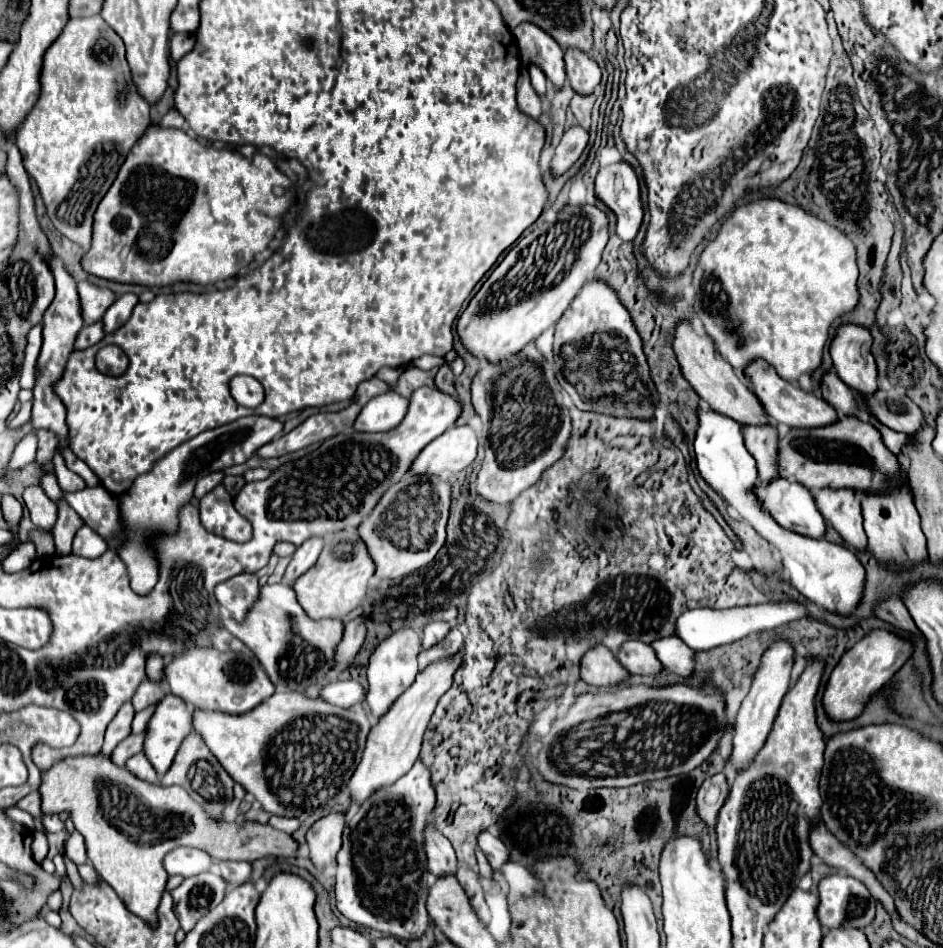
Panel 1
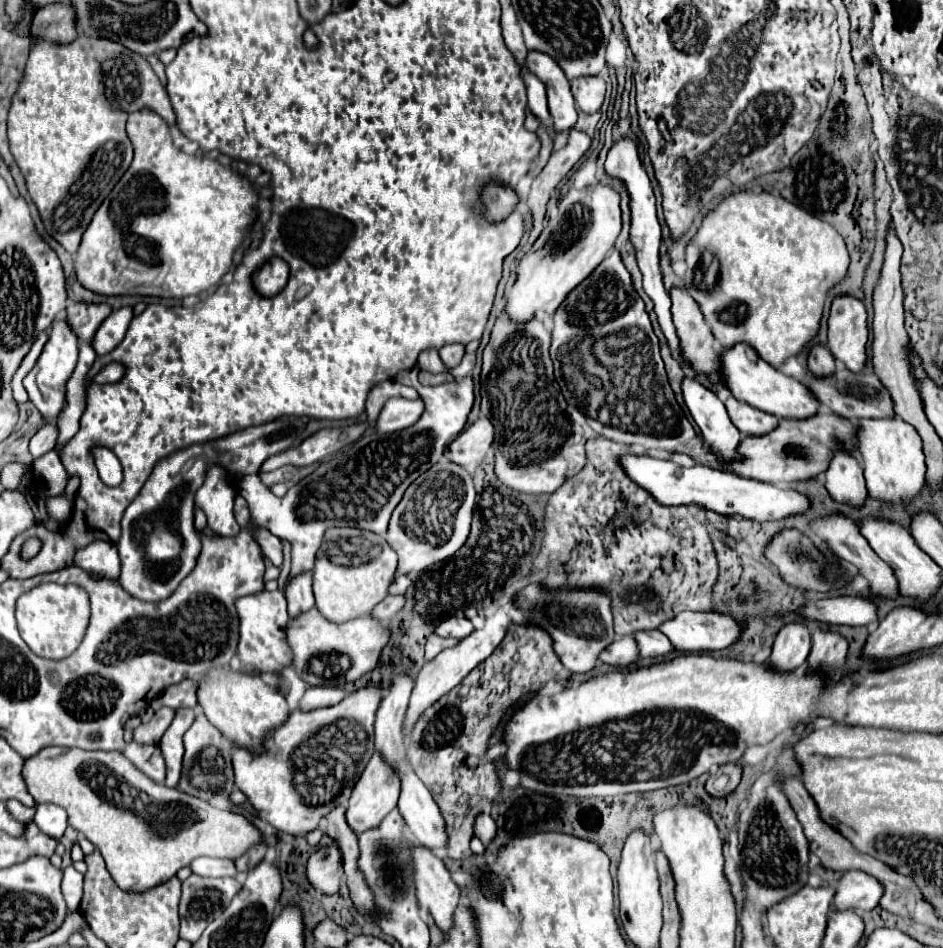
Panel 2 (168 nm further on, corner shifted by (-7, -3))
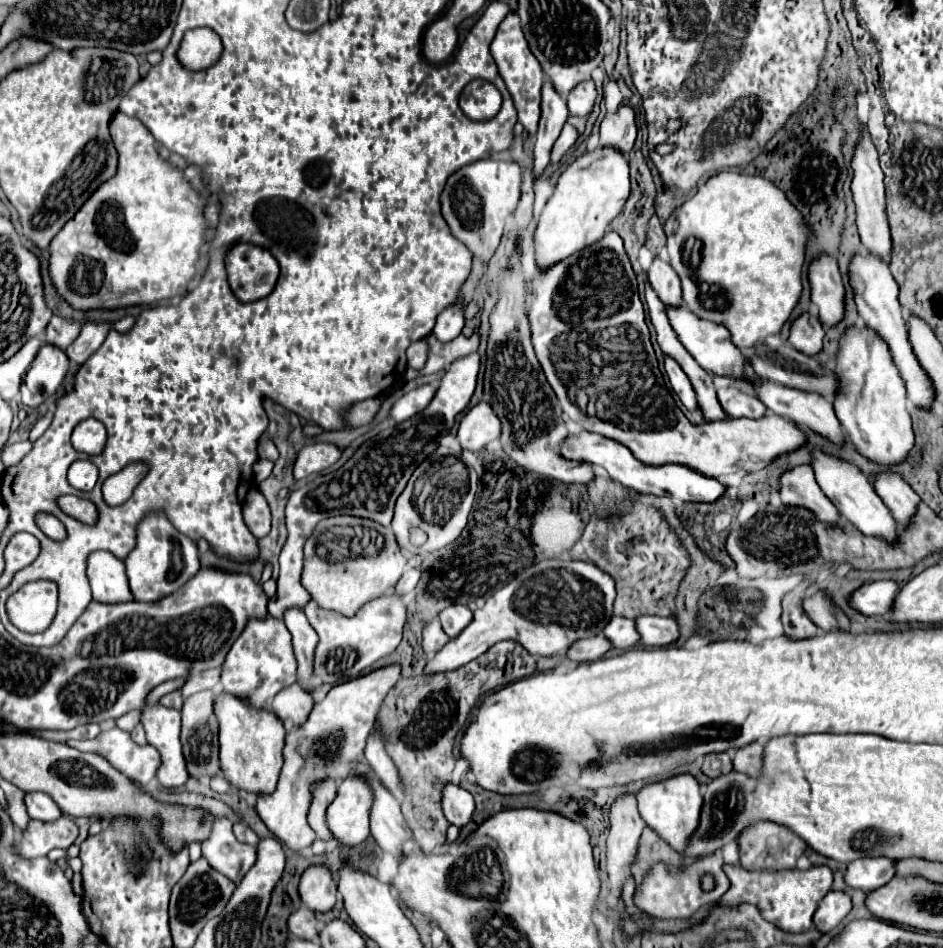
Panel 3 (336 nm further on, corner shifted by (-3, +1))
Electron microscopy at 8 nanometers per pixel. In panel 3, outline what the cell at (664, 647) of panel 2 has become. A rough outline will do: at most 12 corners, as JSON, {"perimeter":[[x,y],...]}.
{"perimeter":[[612,617],[602,633],[618,649],[638,647],[632,619]]}

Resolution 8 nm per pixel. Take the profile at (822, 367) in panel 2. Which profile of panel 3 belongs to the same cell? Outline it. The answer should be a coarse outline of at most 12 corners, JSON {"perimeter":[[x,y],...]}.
{"perimeter":[[812,313],[790,327],[788,343],[802,353],[822,351],[824,327]]}

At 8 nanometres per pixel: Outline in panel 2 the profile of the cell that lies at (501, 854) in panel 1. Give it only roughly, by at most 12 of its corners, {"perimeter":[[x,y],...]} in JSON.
{"perimeter":[[488,813],[476,823],[476,837],[490,845],[496,823]]}

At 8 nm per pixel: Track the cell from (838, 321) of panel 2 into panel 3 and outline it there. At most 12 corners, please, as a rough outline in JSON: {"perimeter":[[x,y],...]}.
{"perimeter":[[834,255],[808,265],[810,301],[824,325],[844,315]]}

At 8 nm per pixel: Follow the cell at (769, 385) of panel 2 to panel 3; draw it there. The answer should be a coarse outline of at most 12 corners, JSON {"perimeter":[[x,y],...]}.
{"perimeter":[[666,305],[680,343],[706,371],[748,379],[728,329]]}

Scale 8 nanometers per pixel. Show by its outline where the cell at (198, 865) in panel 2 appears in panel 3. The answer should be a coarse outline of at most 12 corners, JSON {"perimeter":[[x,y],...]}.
{"perimeter":[[214,817],[202,855],[234,883],[256,863],[232,821]]}

